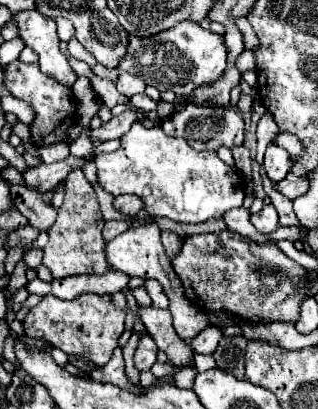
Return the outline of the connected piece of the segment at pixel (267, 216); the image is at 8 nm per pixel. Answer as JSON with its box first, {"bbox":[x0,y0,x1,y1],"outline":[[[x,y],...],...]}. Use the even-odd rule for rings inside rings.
{"bbox":[251,204,281,234],"outline":[[[267,204],[267,206],[263,206],[263,210],[259,214],[253,214],[251,222],[261,234],[271,234],[281,226],[279,224],[279,214],[277,214],[273,204]]]}

